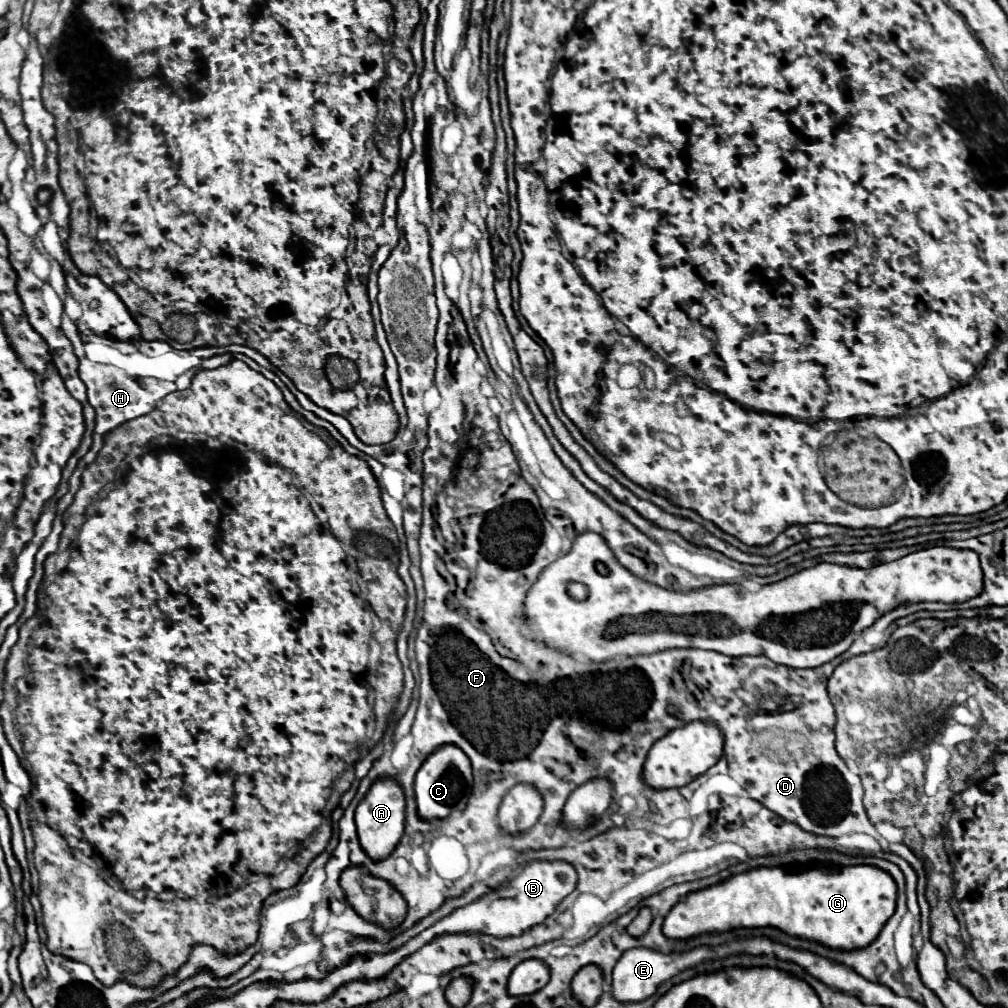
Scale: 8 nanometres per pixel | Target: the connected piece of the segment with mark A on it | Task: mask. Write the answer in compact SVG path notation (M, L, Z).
M382 778L372 784L360 806L356 808L356 828L358 828L358 840L362 850L368 854L370 860L380 862L388 858L394 848L398 846L402 834L404 834L404 792L400 790L398 782L392 778Z

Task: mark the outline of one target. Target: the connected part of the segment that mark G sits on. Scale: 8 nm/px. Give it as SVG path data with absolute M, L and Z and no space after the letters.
M831 866L828 872L824 868L812 870L788 870L788 868L756 868L746 874L732 876L716 886L688 894L684 902L678 902L668 916L664 918L662 932L670 940L686 940L700 934L730 932L736 928L778 928L792 938L814 940L826 948L834 950L858 950L866 948L876 940L886 920L894 914L896 908L896 884L894 880L874 868L874 866Z

